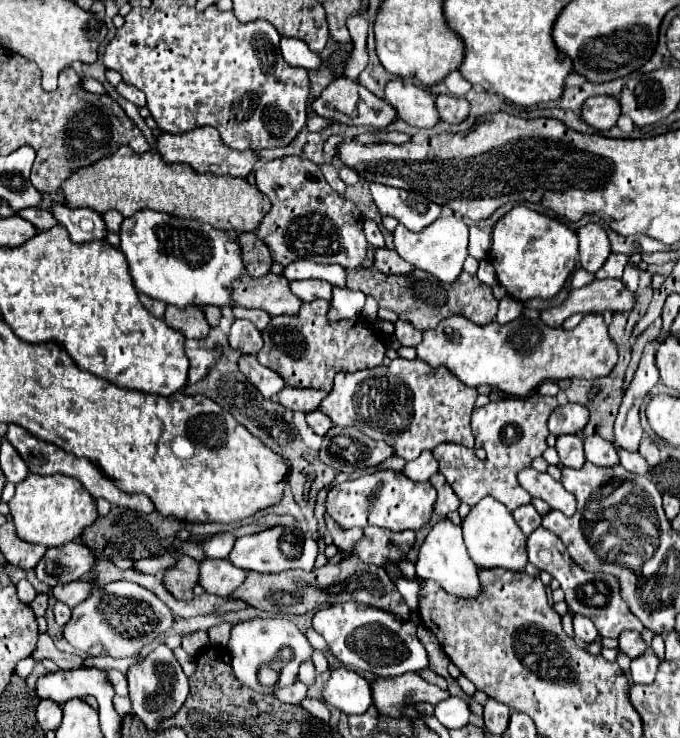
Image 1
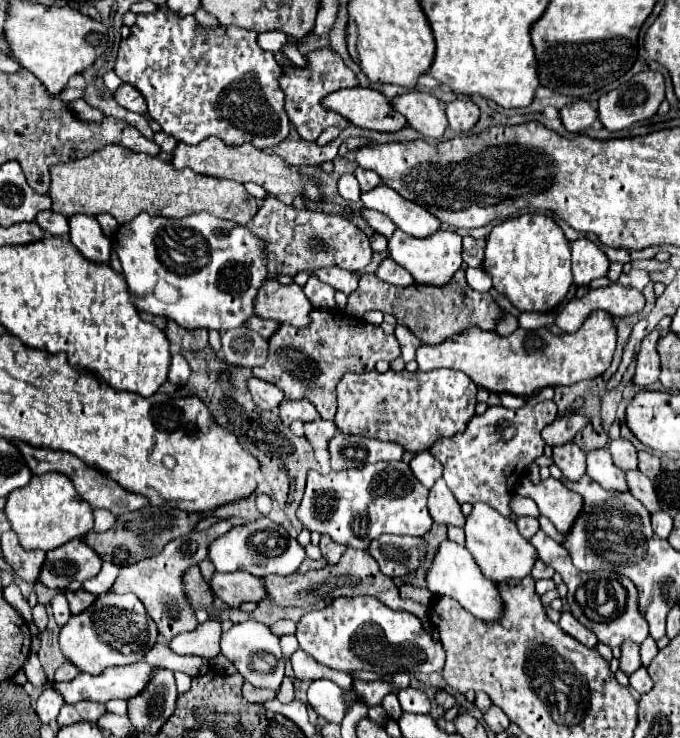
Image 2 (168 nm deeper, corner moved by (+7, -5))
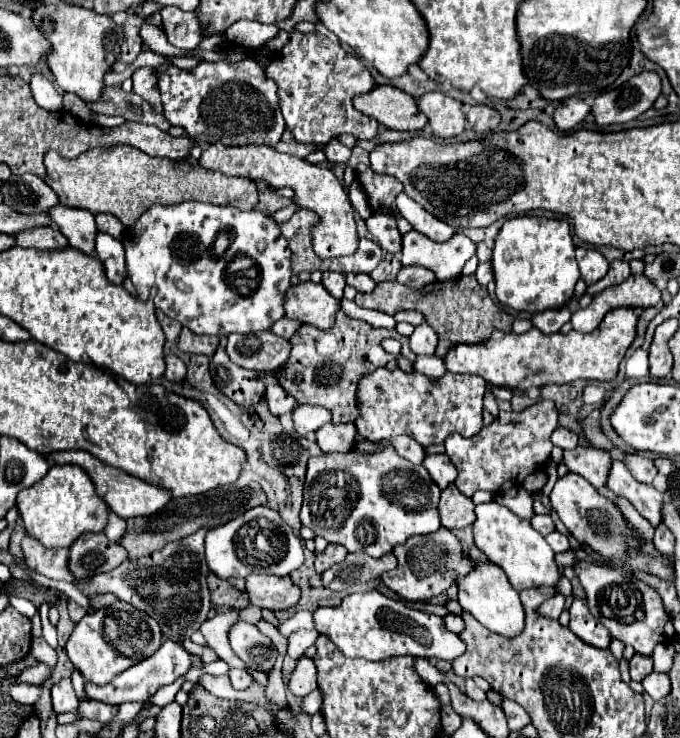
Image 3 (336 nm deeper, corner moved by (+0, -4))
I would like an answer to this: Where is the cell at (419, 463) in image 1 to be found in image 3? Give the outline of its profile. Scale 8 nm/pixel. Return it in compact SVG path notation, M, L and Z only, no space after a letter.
M428 454L422 464L440 490L444 490L448 484L456 480L456 468L446 454Z

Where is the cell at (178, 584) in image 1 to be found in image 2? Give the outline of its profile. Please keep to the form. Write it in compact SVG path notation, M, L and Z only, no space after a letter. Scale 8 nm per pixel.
M191 567L185 573L183 581L185 581L185 593L187 593L189 601L191 601L191 607L193 609L207 609L209 611L213 607L215 595L211 593L211 587L205 583L199 567Z

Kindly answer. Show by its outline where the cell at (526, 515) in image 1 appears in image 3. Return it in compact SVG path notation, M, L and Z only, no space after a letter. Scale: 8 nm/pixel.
M536 514L530 522L532 522L532 528L538 530L542 536L546 536L550 530L554 530L554 522L552 522L550 516L538 516Z

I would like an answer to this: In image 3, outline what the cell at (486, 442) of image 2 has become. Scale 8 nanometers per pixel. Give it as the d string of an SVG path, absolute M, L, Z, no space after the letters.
M542 400L522 412L500 412L492 424L484 426L476 436L464 438L450 434L444 442L446 454L458 470L456 488L472 498L474 492L486 490L490 494L502 494L514 486L522 486L526 476L542 470L552 452L552 432L558 426L558 410L552 400Z

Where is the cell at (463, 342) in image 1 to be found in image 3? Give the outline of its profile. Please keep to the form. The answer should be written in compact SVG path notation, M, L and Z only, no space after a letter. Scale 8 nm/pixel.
M630 308L610 310L592 334L570 330L568 334L544 336L538 328L524 334L494 330L482 344L458 344L448 350L444 364L448 372L476 374L492 386L526 392L528 388L542 388L548 384L568 384L572 380L614 380L620 360L636 336L638 316Z

